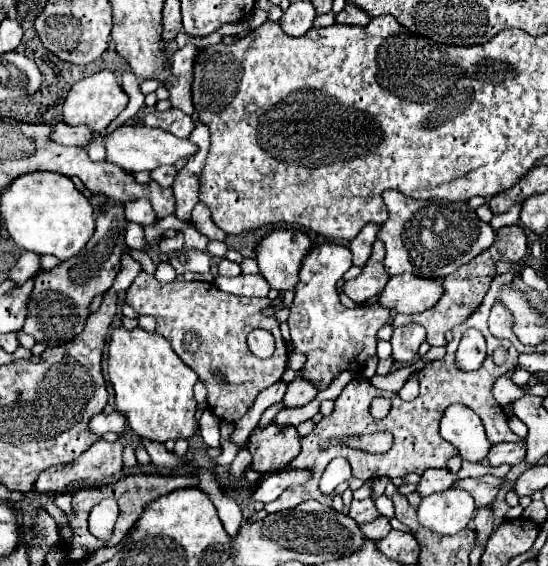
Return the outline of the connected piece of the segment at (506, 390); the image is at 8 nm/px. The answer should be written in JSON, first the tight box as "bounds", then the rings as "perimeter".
{"bounds":[493,375,523,406],"perimeter":[[[506,375],[501,376],[495,382],[493,389],[493,396],[501,406],[506,406],[522,397],[523,391],[519,386],[513,382]]]}

